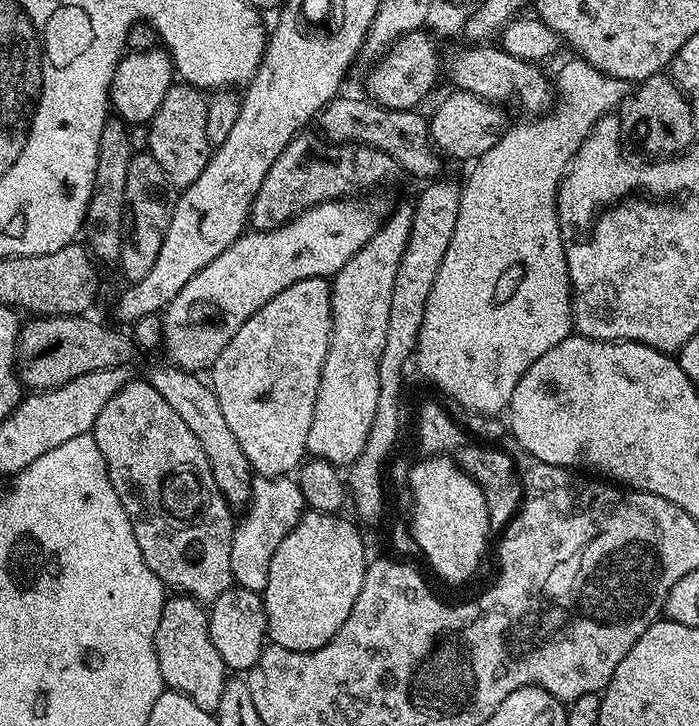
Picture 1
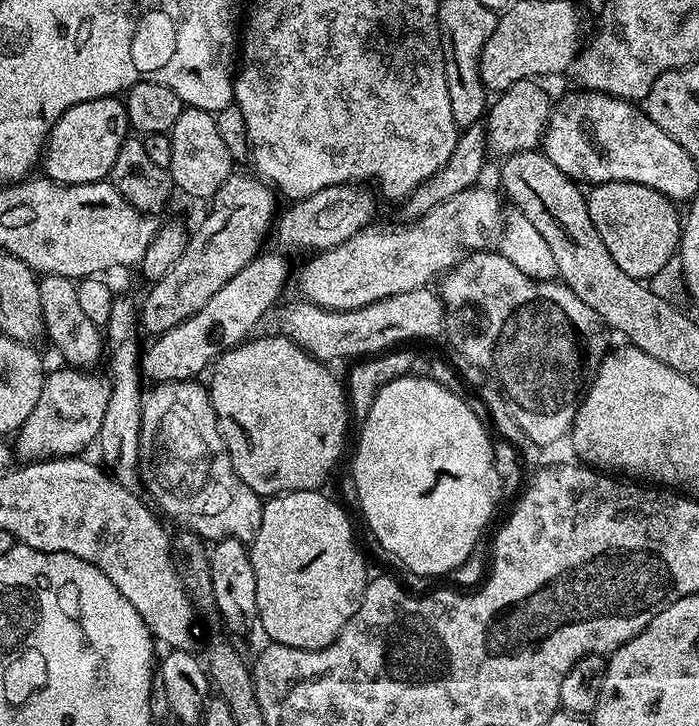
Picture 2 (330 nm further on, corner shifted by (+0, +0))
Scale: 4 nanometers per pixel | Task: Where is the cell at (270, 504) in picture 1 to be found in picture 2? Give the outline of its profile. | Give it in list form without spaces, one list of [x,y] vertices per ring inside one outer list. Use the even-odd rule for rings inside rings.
[[[195,379],[191,380],[171,380],[165,384],[156,384],[152,393],[144,396],[144,409],[142,410],[142,434],[140,435],[140,484],[142,488],[152,495],[151,503],[165,517],[169,516],[172,520],[177,520],[180,526],[183,526],[189,532],[197,532],[201,540],[205,542],[215,542],[225,540],[228,536],[235,540],[251,542],[258,534],[258,526],[262,526],[262,510],[264,509],[264,500],[254,490],[250,490],[250,486],[246,486],[246,482],[242,482],[242,478],[238,478],[238,474],[234,470],[234,466],[230,462],[230,454],[226,450],[226,442],[222,438],[222,434],[218,430],[218,422],[214,414],[214,406],[212,399],[208,397],[207,387]],[[156,452],[164,452],[156,460]],[[156,504],[157,505],[156,505]],[[160,508],[161,509],[160,509]],[[164,512],[165,513],[164,513]]]

